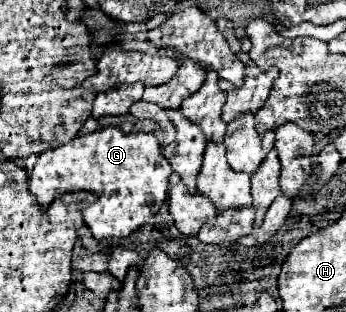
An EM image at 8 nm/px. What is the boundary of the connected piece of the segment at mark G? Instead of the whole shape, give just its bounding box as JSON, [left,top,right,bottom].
[29,126,173,240]

